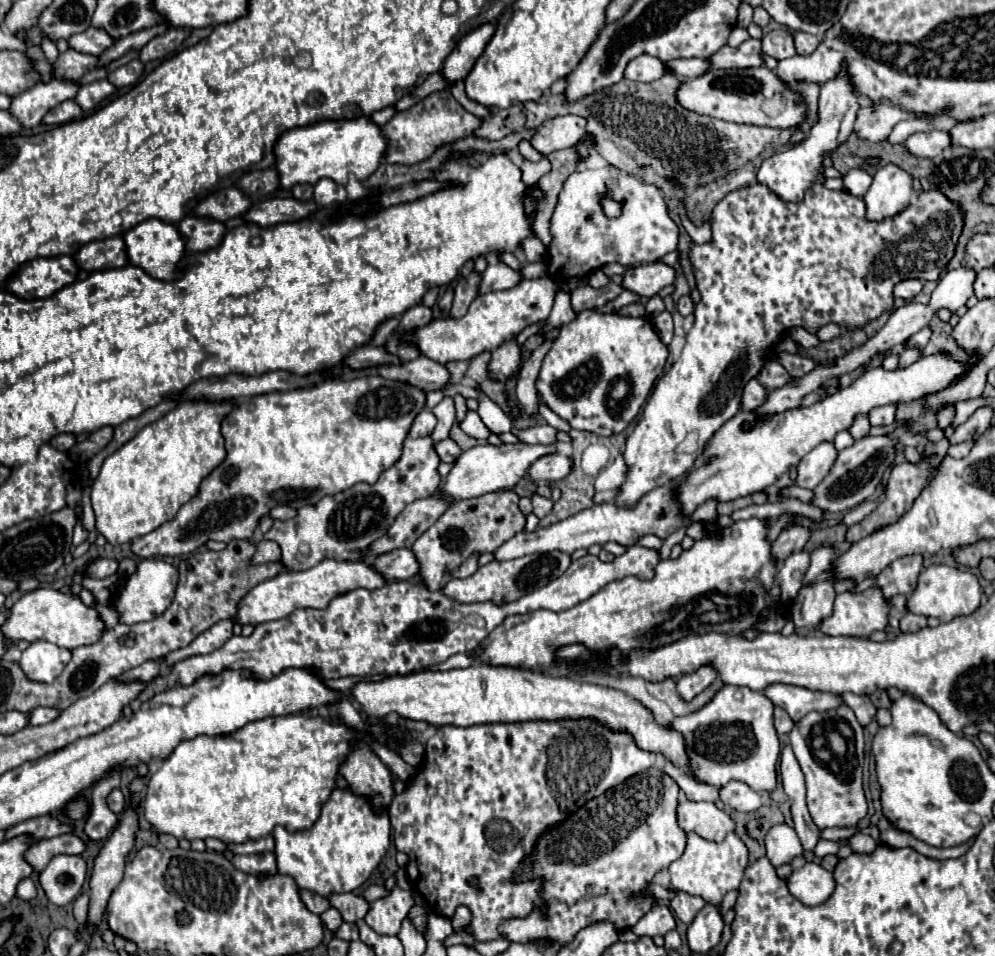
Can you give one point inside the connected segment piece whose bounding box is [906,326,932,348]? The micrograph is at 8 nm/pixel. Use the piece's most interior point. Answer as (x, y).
(919, 340)

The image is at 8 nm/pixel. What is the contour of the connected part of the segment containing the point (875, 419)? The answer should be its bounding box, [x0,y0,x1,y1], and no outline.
[868,408,896,426]

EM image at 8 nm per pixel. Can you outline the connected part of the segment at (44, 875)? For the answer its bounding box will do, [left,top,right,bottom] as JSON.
[40,856,86,906]

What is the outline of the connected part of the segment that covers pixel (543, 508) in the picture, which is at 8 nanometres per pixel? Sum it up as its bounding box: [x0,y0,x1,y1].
[532,494,552,518]

